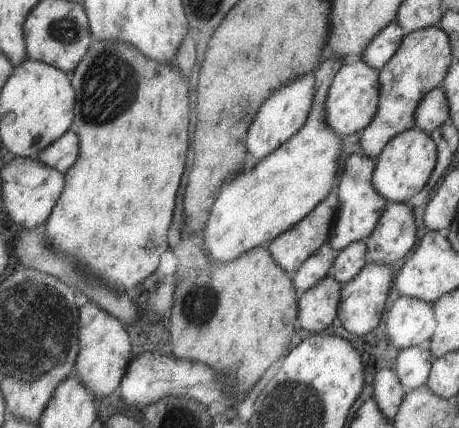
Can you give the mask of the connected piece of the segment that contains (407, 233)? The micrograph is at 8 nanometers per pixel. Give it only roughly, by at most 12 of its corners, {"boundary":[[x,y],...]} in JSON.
{"boundary":[[388,203],[363,240],[367,263],[391,265],[416,243],[412,209]]}

